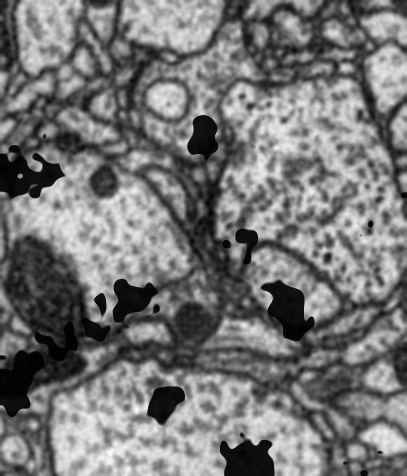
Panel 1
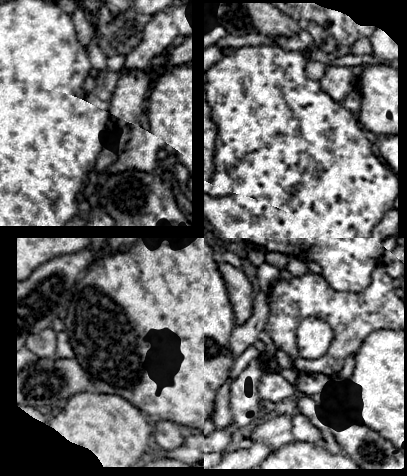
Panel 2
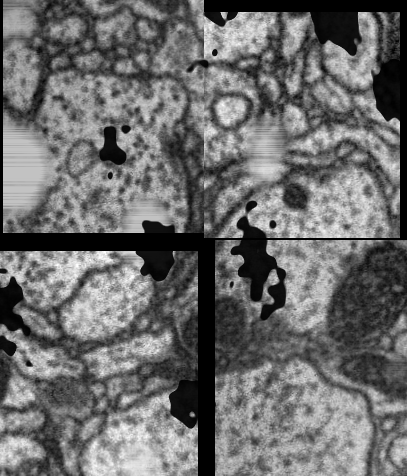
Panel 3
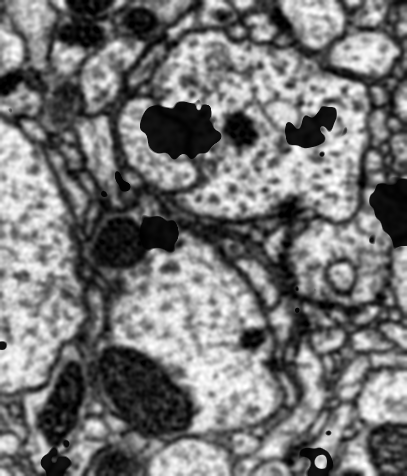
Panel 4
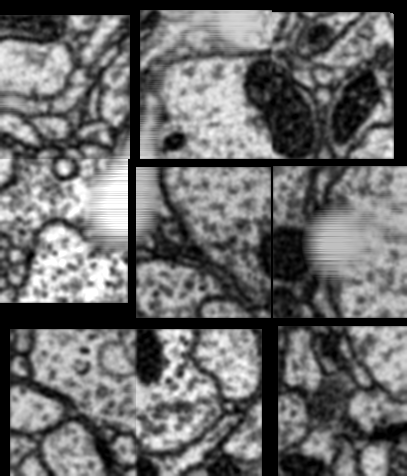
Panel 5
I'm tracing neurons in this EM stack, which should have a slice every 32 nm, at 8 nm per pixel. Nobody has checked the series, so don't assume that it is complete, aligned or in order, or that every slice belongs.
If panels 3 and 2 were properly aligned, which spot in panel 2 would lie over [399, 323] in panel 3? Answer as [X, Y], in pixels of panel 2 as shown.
[65, 348]

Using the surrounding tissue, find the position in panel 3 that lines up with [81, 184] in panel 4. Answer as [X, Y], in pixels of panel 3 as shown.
[147, 375]

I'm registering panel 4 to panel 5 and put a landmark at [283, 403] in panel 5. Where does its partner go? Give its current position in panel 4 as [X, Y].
[107, 94]

